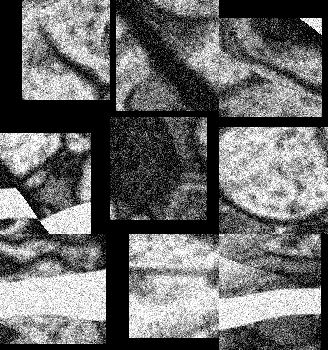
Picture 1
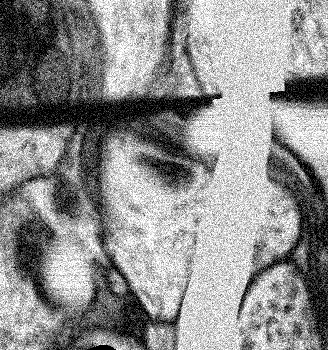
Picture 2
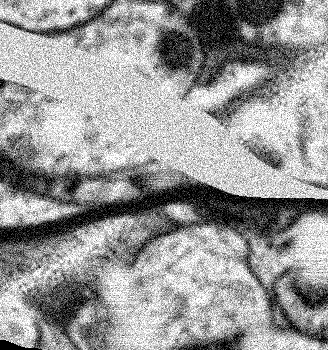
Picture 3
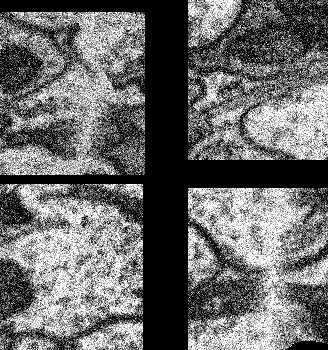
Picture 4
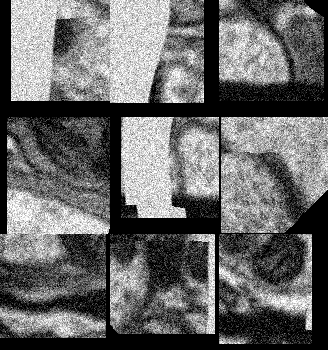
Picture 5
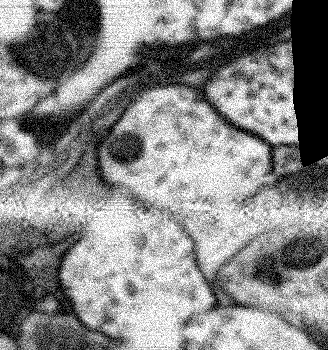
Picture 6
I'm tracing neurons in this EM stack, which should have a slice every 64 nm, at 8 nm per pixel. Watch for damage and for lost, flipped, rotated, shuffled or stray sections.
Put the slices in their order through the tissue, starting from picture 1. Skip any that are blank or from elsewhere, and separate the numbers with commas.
1, 2, 6, 4, 5, 3

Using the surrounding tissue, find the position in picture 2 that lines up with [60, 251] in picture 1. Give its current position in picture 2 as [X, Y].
[78, 132]

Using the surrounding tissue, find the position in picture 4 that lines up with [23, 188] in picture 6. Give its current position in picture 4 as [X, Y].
[226, 104]

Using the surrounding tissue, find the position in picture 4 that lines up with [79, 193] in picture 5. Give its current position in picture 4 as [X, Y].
[305, 71]

